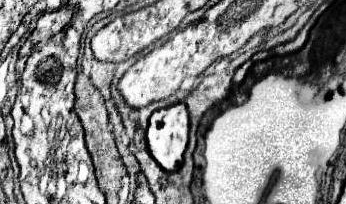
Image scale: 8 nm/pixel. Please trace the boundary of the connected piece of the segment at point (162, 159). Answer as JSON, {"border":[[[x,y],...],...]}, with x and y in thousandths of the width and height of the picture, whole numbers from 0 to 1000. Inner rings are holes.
{"border":[[[532,500],[462,529],[434,569],[428,735],[480,843],[503,843],[526,804],[543,706],[543,539]]]}

